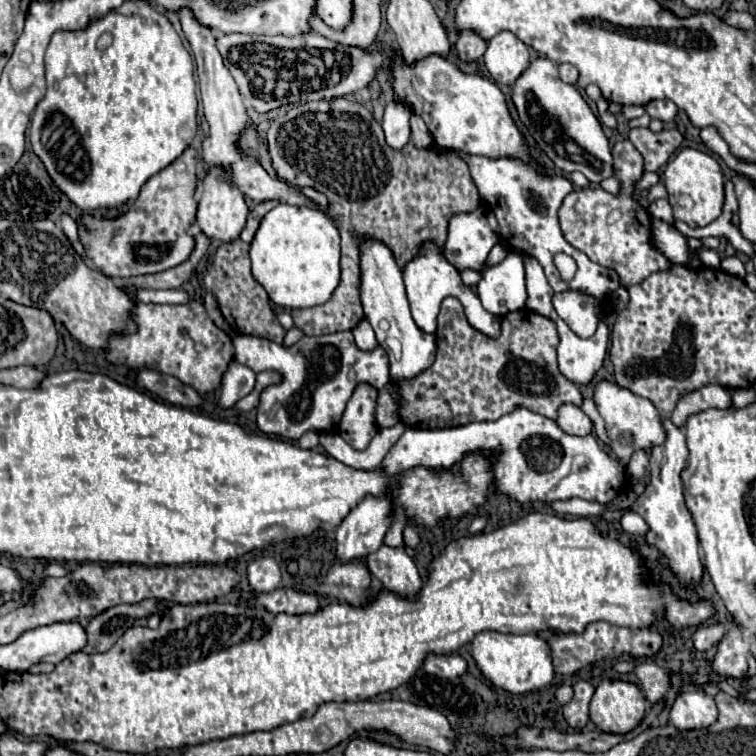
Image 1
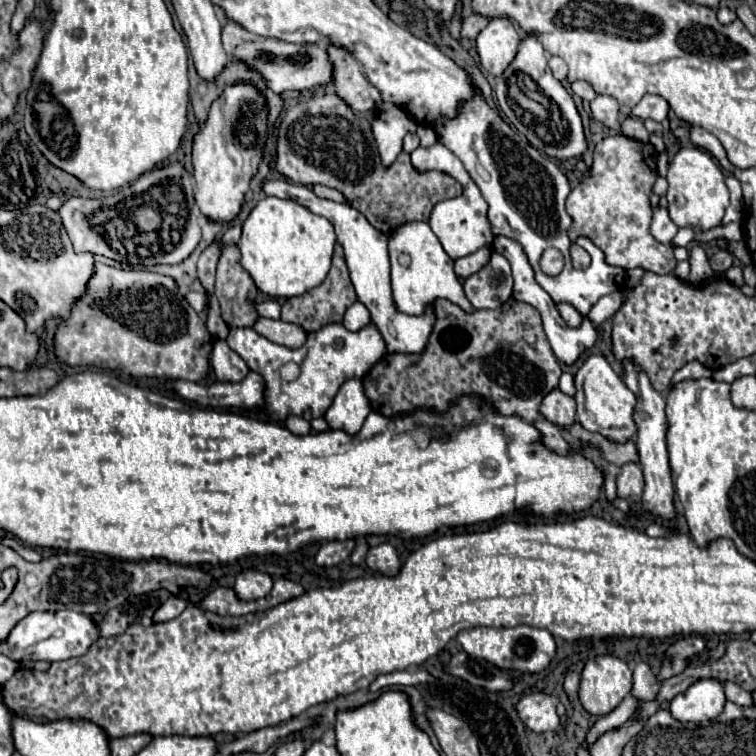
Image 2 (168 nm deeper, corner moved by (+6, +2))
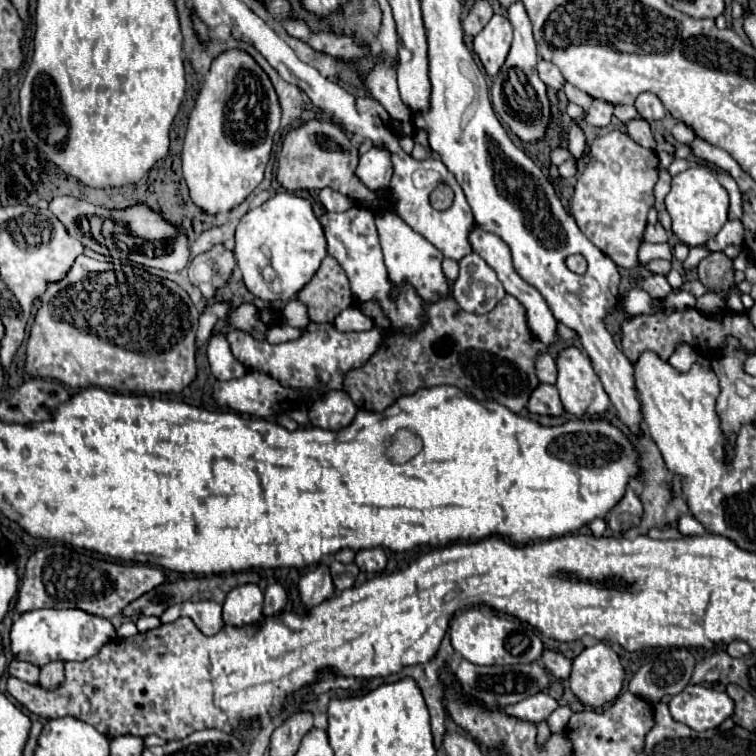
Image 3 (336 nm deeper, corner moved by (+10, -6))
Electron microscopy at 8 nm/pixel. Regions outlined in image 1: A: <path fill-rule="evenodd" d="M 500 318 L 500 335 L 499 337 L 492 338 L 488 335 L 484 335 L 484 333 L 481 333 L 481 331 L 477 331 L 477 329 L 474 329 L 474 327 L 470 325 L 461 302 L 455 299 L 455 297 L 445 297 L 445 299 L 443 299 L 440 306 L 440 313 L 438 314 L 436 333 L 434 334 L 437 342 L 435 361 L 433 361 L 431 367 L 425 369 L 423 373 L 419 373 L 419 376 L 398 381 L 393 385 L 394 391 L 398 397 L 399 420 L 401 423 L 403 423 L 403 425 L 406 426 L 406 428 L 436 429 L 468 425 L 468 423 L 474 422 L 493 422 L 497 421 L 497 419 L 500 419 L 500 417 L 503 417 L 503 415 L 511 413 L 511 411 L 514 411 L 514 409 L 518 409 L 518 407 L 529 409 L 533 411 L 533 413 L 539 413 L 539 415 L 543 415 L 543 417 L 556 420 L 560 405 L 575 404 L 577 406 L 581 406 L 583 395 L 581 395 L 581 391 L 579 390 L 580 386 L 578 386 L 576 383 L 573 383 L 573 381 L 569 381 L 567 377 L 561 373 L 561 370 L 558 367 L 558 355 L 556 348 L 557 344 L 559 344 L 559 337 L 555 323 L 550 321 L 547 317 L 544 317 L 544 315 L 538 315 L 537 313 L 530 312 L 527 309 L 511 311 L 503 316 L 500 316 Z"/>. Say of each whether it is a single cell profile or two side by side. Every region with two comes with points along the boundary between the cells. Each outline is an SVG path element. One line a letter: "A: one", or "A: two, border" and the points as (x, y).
A: one

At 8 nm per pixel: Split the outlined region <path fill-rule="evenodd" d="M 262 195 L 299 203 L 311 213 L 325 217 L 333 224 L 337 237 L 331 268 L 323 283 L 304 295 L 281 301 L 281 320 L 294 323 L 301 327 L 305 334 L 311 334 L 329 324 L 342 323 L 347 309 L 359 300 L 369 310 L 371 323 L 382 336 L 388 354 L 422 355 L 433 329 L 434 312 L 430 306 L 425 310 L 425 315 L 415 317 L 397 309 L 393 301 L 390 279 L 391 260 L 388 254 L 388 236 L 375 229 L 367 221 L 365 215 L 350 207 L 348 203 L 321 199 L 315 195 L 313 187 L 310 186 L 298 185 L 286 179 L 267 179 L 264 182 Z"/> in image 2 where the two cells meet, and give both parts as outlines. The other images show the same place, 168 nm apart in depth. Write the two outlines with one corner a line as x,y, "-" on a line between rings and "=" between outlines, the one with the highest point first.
267,179
263,186
263,196
277,197
299,203
311,213
325,217
333,224
337,237
337,245
342,246
345,261
350,273
357,299
369,310
371,323
378,329
386,345
388,354
402,353
422,355
434,325
432,306
427,307
425,315
415,317
399,311
393,301
391,286
391,260
388,254
388,236
383,235
367,221
357,209
348,203
337,203
321,199
315,195
313,187
298,185
286,179
=
336,245
329,274
325,276
323,283
311,291
307,291
304,295
281,301
280,318
286,323
294,323
301,327
305,334
311,334
311,332
319,331
329,324
342,323
347,309
357,301
357,294
353,288
343,248

